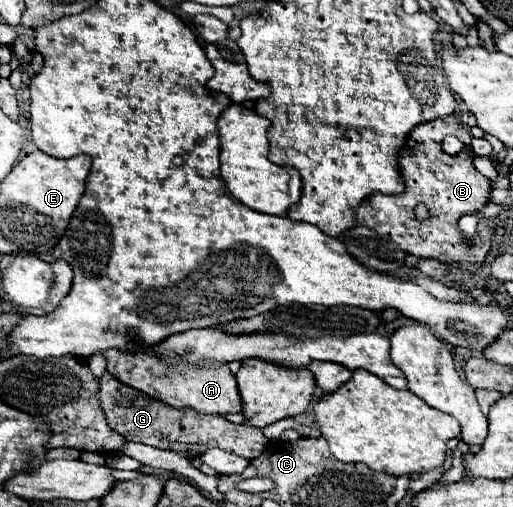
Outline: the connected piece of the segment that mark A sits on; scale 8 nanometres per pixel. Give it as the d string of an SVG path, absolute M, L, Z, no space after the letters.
M107 349L105 355L107 355L107 371L115 373L115 377L121 383L131 385L171 407L195 409L199 413L209 413L209 415L239 413L243 409L237 379L231 373L229 365L199 367L183 361L179 355L175 355L175 359L161 359L157 355L149 355L143 351L129 353L119 349Z

